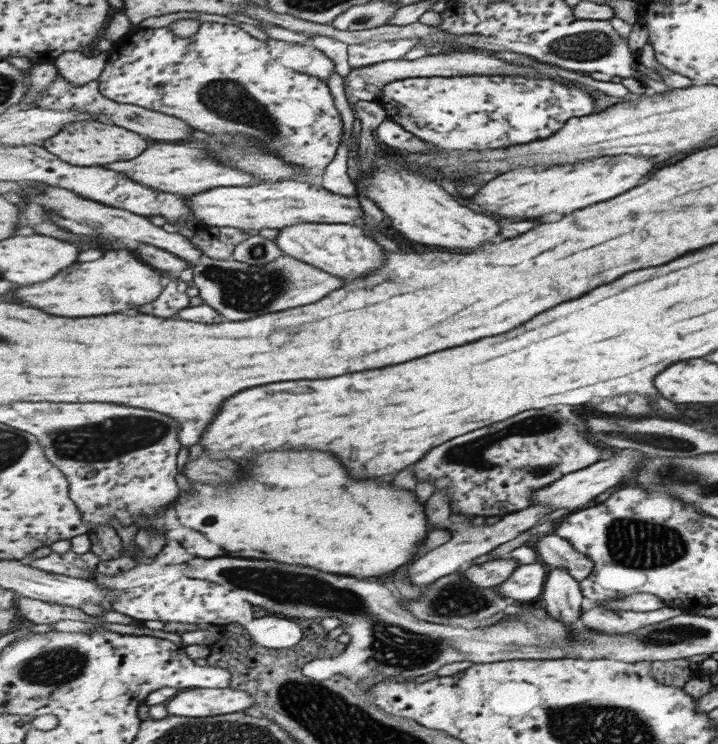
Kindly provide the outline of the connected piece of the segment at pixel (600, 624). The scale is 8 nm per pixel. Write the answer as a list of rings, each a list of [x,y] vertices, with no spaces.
[[[595,606],[584,610],[582,622],[590,630],[605,634],[631,634],[652,625],[659,625],[685,614],[688,610],[665,606],[650,612],[635,610],[609,610],[607,606]]]

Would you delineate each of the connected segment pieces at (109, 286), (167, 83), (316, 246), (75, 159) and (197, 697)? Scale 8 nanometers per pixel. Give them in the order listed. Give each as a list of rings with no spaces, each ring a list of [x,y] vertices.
[[[113,250],[95,262],[69,266],[69,270],[63,270],[51,280],[23,286],[17,290],[17,298],[57,316],[67,316],[67,318],[103,316],[103,314],[113,314],[117,310],[123,312],[127,308],[153,302],[155,298],[161,296],[165,288],[163,282],[166,280],[165,278],[161,280],[159,272],[133,258],[129,250],[119,250],[119,252]]]
[[[206,22],[199,28],[199,32],[197,32],[195,36],[191,36],[191,38],[181,38],[181,36],[177,36],[169,26],[130,30],[125,36],[122,36],[118,42],[113,43],[112,49],[109,51],[109,59],[104,68],[104,72],[97,82],[99,84],[99,90],[101,90],[104,96],[111,100],[115,100],[115,102],[143,106],[154,111],[182,118],[185,122],[189,123],[189,125],[193,126],[193,128],[201,130],[203,133],[230,136],[246,135],[251,139],[256,139],[261,145],[265,145],[267,150],[271,150],[271,152],[275,152],[277,156],[281,156],[286,164],[301,166],[301,168],[305,170],[302,179],[308,181],[318,182],[320,177],[327,172],[327,166],[335,160],[339,145],[342,142],[343,120],[341,120],[339,110],[335,108],[333,94],[329,92],[329,86],[323,83],[322,79],[319,79],[317,76],[289,70],[289,67],[286,67],[284,63],[279,62],[277,58],[273,58],[273,55],[269,52],[269,46],[267,46],[266,41],[254,38],[249,32],[245,32],[245,30],[242,30],[236,25]]]
[[[303,222],[282,228],[277,235],[276,243],[282,254],[289,255],[313,266],[321,267],[333,275],[343,277],[345,282],[367,275],[381,267],[385,262],[385,250],[363,231],[361,225],[337,223]]]
[[[83,120],[64,126],[59,134],[43,142],[43,146],[65,162],[73,163],[75,166],[103,167],[105,164],[113,164],[119,160],[133,160],[139,157],[139,154],[144,153],[149,146],[145,138],[116,124],[104,123],[102,120]]]
[[[230,688],[180,690],[167,704],[169,715],[191,718],[239,713],[251,708],[255,698],[245,690]]]

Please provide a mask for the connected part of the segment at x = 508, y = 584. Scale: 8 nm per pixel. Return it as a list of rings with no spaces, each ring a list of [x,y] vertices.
[[[543,564],[519,565],[506,582],[496,587],[496,594],[511,600],[514,605],[520,602],[529,603],[543,595],[547,571]]]

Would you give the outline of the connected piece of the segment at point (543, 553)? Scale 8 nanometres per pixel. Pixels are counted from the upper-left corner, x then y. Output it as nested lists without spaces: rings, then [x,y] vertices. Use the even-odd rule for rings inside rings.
[[[555,534],[539,536],[537,538],[533,537],[532,539],[537,540],[537,544],[535,544],[536,551],[540,554],[541,559],[546,563],[547,567],[566,569],[579,583],[586,580],[594,572],[594,563],[587,556],[578,552],[571,545],[569,539]]]

